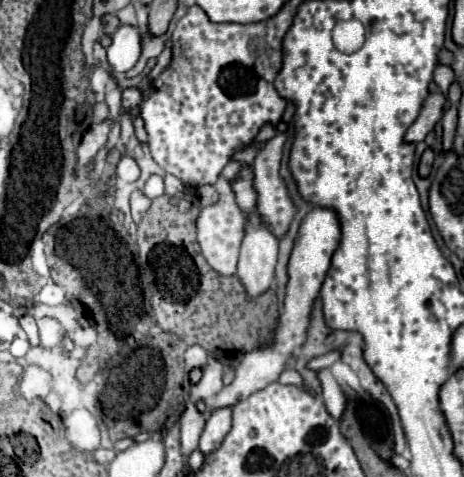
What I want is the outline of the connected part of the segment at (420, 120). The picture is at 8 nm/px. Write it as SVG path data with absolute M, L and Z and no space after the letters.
M435 91L435 93L429 93L423 107L421 107L421 113L419 117L415 119L415 123L409 127L407 131L407 141L411 143L419 143L425 139L425 135L435 127L435 123L443 117L443 109L445 109L445 103L447 103L447 95L441 93L441 91Z

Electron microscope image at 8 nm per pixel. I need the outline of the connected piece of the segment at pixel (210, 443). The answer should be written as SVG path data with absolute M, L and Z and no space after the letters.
M223 407L223 409L217 409L209 415L207 419L207 425L205 425L205 431L201 435L201 441L199 441L199 451L203 455L209 455L213 453L225 439L225 435L229 433L231 429L231 409L229 407Z

